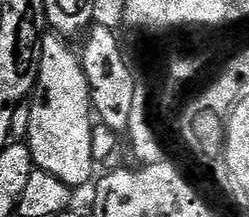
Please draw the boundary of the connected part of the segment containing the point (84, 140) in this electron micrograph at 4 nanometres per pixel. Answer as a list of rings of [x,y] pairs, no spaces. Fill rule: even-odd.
[[[55,31],[45,32],[40,38],[40,70],[30,98],[32,107],[26,144],[32,152],[35,168],[55,175],[62,183],[79,187],[93,180],[92,172],[98,169],[98,162],[94,159],[94,147],[90,147],[94,124],[92,89],[77,50],[68,45],[71,44]]]

